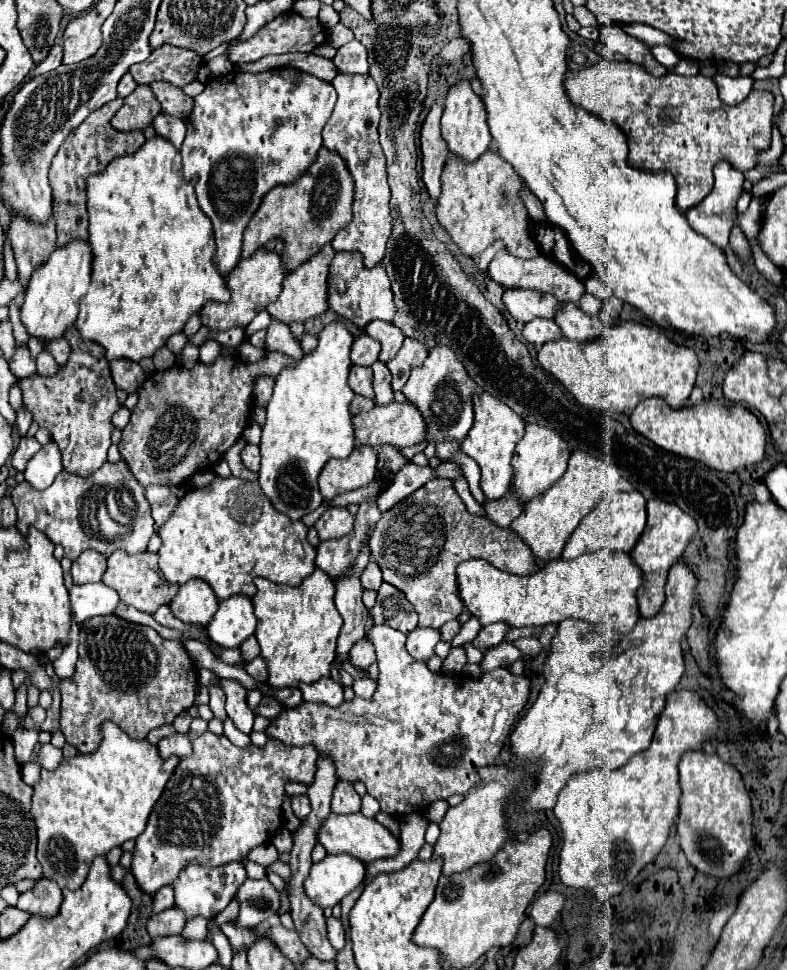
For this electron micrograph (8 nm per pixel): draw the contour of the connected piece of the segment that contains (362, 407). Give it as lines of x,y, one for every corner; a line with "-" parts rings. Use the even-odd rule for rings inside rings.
356,395
356,397
352,399
350,413
352,413
352,415
358,415
358,413
362,413
362,411
370,411
374,405
376,405
376,403
374,403
372,399
366,399
366,397
360,397
360,395

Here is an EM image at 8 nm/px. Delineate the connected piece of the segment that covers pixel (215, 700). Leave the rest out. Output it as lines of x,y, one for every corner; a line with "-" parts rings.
210,687
210,709
216,719
226,721
226,709
224,709
224,691
220,687

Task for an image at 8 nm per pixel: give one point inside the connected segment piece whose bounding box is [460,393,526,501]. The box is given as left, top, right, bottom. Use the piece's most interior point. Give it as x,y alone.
496,430

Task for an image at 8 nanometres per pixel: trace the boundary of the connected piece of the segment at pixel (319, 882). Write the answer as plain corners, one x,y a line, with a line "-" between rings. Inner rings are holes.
326,855
320,863
314,863
310,869
310,875
304,881
304,893
318,905
318,907
334,907
346,897
350,891
354,891
360,881
364,879
364,863
356,861
350,855

